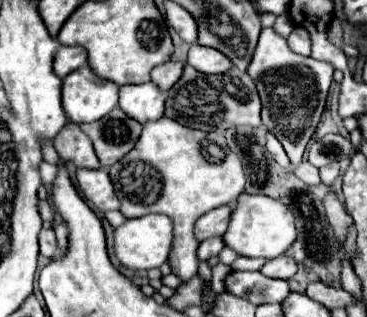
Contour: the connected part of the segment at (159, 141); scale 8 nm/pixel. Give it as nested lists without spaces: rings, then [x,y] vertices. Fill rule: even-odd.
[[[166,116],[144,124],[136,148],[110,168],[110,178],[126,218],[160,212],[174,220],[174,246],[168,262],[184,282],[198,272],[200,264],[196,254],[200,242],[194,236],[196,220],[222,204],[236,202],[246,184],[242,162],[230,152],[224,134],[190,130]]]

